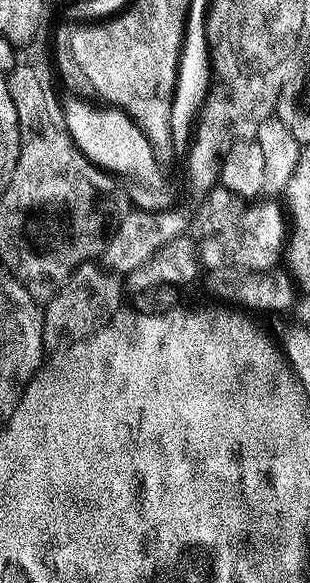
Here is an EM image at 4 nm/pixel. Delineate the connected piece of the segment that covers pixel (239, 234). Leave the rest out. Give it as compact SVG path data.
M271 198L262 202L255 202L252 206L244 207L239 221L229 230L219 232L215 236L204 236L197 244L197 256L204 265L211 270L246 270L249 272L266 272L276 267L275 262L280 260L285 248L285 237L288 235L288 227L284 211L275 205Z

